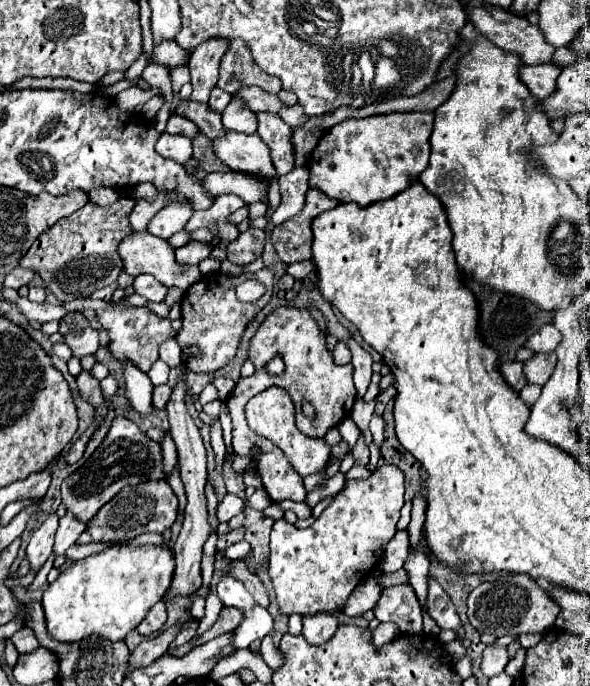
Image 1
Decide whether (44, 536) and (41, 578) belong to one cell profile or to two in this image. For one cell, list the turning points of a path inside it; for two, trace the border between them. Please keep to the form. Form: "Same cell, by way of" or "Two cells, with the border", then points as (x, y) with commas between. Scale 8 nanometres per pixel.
Two cells, with the border (37, 573), (53, 553)

